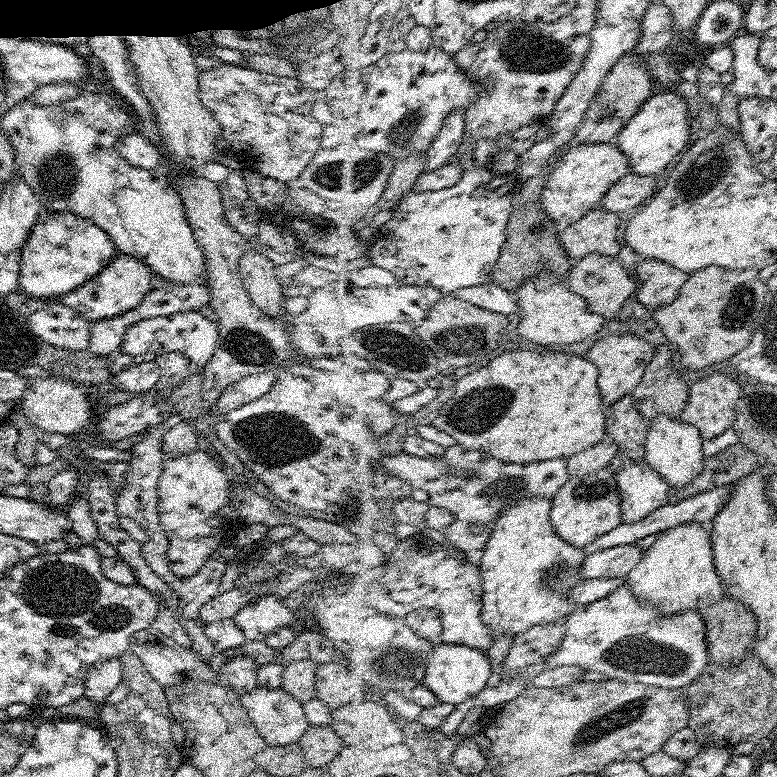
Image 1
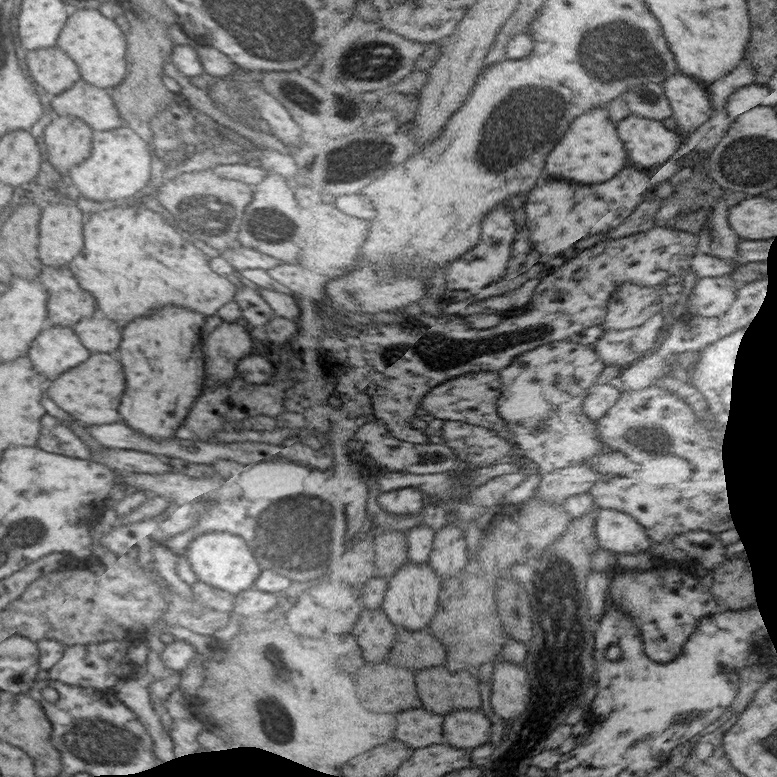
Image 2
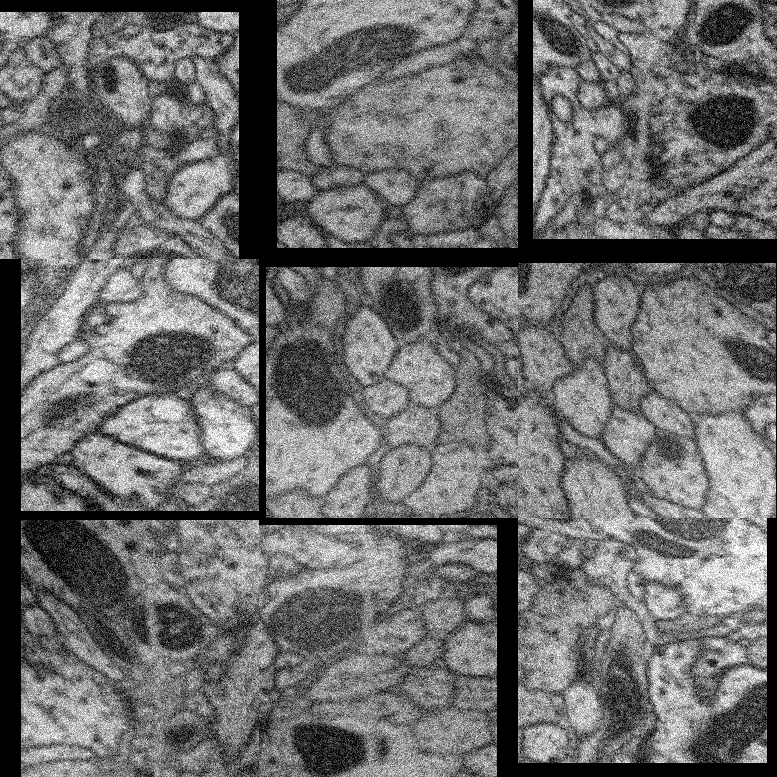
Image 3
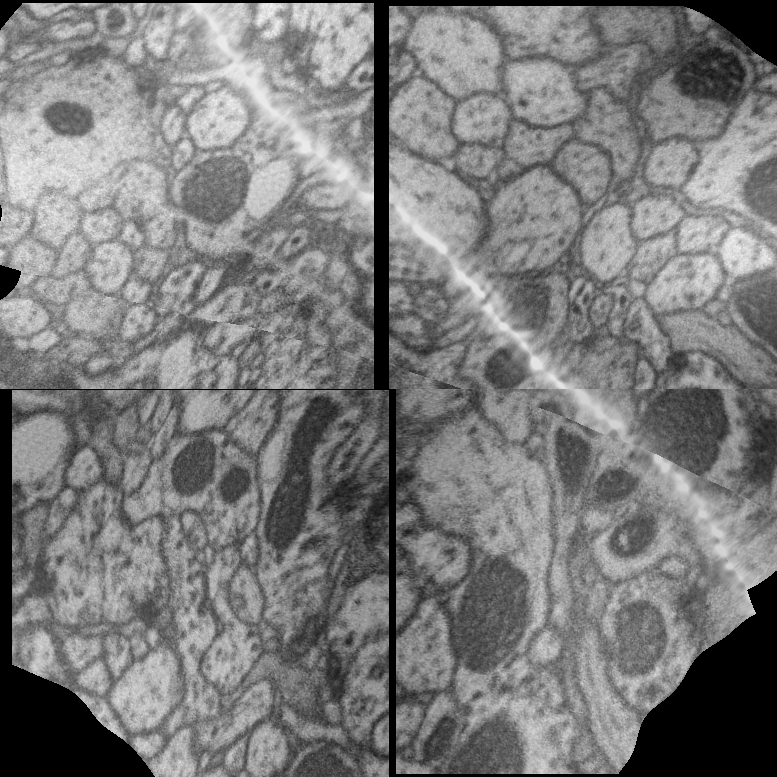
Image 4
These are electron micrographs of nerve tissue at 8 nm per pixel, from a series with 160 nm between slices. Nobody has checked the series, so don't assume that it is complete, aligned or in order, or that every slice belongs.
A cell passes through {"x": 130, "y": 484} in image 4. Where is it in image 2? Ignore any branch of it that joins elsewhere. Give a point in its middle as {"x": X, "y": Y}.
{"x": 556, "y": 488}

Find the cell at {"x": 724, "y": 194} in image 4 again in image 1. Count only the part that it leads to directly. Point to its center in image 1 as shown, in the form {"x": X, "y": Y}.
{"x": 712, "y": 212}

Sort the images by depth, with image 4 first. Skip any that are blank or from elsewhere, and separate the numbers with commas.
4, 2, 3, 1

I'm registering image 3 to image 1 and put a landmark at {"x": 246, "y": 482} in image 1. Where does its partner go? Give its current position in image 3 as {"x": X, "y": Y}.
{"x": 739, "y": 156}

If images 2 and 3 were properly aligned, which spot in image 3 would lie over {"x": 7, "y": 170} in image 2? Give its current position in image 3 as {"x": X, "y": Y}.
{"x": 345, "y": 496}

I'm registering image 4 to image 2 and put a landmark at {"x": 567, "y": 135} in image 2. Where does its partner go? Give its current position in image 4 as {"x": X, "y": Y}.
{"x": 449, "y": 652}

